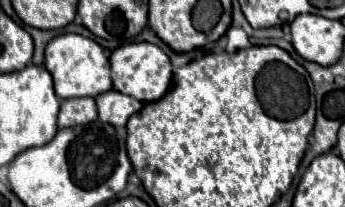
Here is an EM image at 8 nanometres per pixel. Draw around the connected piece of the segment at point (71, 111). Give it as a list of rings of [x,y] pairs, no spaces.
[[[67,98],[61,100],[59,128],[69,128],[75,124],[89,124],[97,120],[97,108],[93,98]]]

